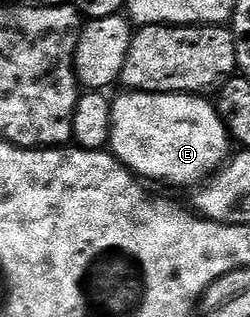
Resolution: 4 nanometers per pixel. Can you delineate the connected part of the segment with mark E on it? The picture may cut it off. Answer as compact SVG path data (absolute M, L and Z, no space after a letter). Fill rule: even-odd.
M121 91L117 98L112 98L108 148L125 168L146 182L162 181L165 185L200 186L228 162L231 156L229 145L231 146L231 138L223 119L217 114L216 104L204 96L192 93Z

